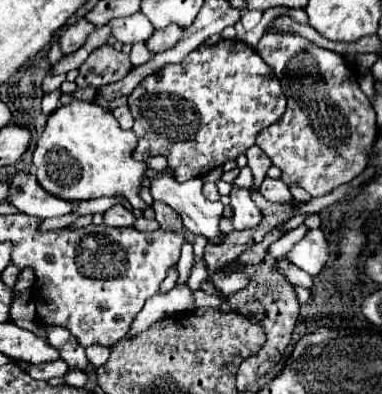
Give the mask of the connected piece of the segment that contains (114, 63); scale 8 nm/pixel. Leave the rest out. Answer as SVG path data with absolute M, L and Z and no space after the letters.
M103 45L95 49L87 61L79 67L77 85L79 87L103 87L123 79L133 69L127 55L113 49L111 45Z

